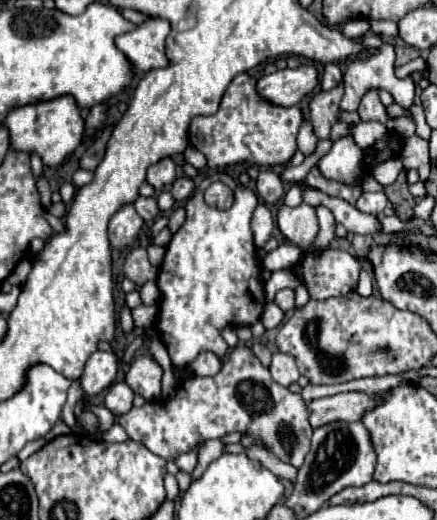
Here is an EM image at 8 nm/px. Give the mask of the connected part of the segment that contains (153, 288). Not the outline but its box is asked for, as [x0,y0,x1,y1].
[141,281,159,305]

